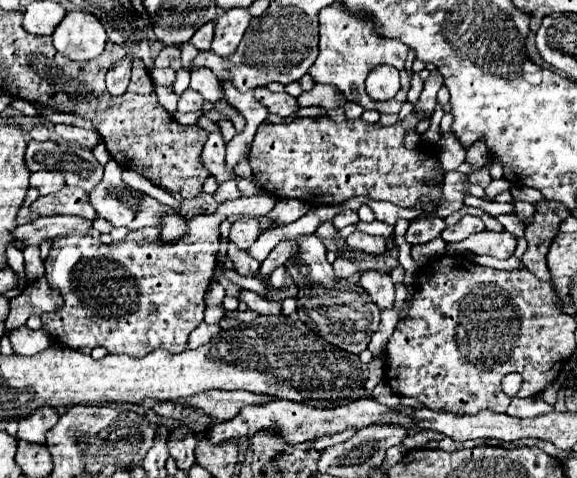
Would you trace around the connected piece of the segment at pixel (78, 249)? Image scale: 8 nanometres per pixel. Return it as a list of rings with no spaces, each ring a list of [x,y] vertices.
[[[269,193],[225,201],[217,207],[215,213],[185,217],[187,231],[173,243],[163,243],[159,239],[163,225],[131,231],[125,239],[121,239],[121,243],[113,245],[105,245],[89,235],[73,235],[53,241],[51,251],[45,259],[45,277],[49,285],[63,295],[65,303],[61,309],[41,315],[43,329],[57,343],[71,349],[105,347],[109,353],[125,353],[135,359],[145,357],[159,347],[169,353],[181,353],[187,345],[189,333],[203,321],[203,295],[215,269],[215,253],[219,251],[219,223],[229,215],[265,217],[273,207],[275,197]]]

